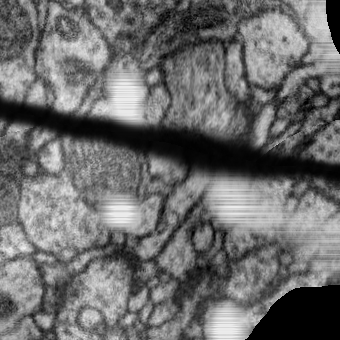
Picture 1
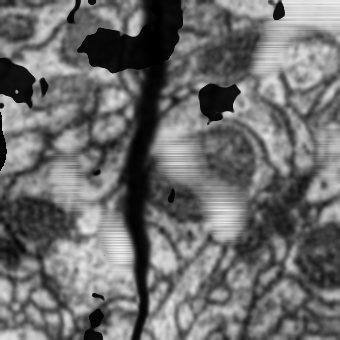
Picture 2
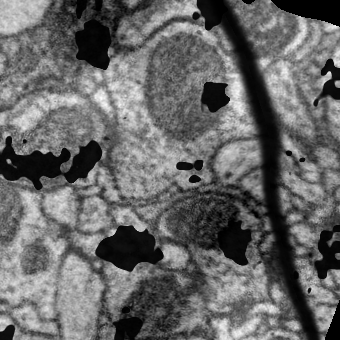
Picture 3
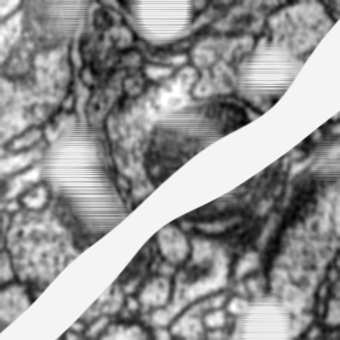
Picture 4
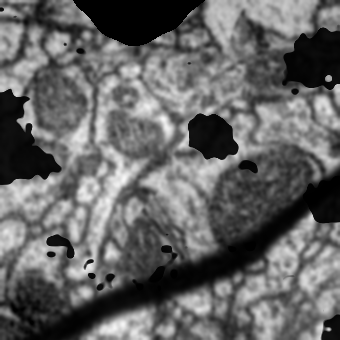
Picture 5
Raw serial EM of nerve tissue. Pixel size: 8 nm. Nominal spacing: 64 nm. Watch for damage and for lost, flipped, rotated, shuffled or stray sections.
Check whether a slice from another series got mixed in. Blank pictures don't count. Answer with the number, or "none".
none

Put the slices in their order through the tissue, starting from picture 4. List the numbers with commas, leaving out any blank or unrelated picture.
4, 1, 5, 2, 3

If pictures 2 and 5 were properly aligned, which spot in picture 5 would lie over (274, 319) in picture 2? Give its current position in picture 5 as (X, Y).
(315, 290)

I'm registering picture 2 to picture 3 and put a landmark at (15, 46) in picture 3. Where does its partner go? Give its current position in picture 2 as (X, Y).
(204, 9)

